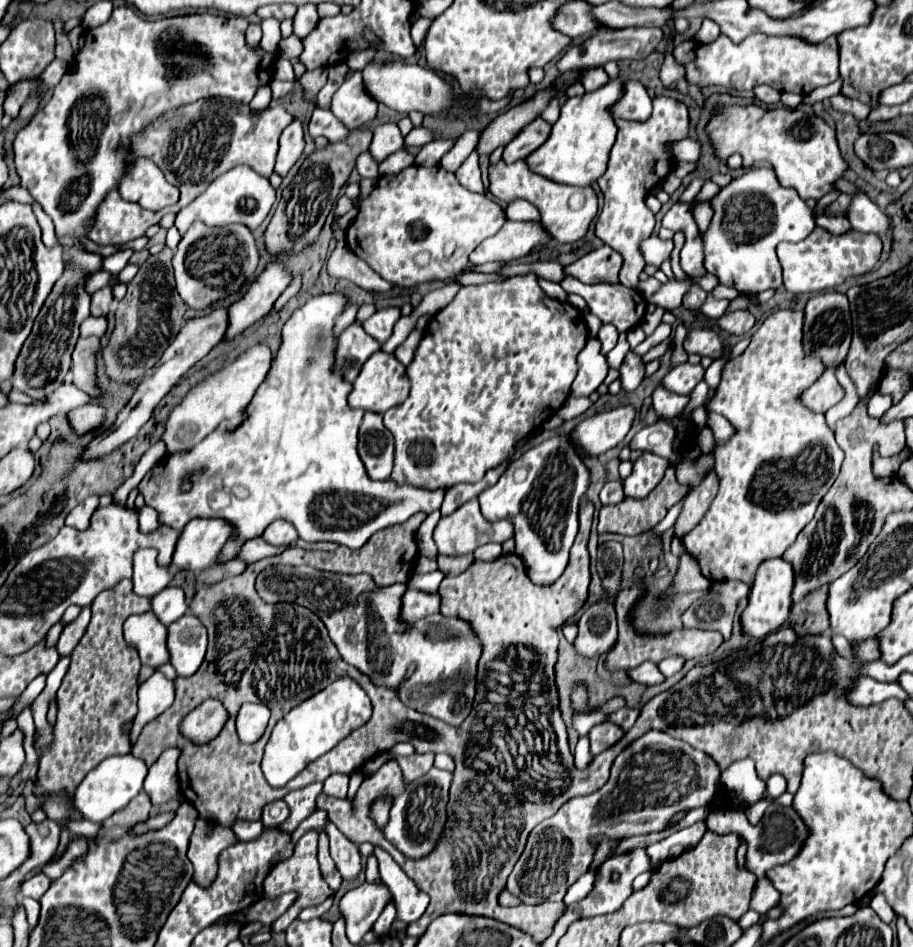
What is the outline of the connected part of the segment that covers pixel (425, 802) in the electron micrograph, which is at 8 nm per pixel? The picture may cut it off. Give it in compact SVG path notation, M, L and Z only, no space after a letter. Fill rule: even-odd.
M431 769L427 775L409 783L405 791L393 801L391 817L383 829L383 835L405 857L423 859L427 853L431 853L431 849L435 849L447 823L447 801L449 801L451 779L453 775L449 771Z

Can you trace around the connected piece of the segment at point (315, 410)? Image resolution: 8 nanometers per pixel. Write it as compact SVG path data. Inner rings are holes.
M331 293L311 297L305 305L295 309L283 327L283 343L277 357L273 359L271 371L245 409L245 421L233 431L219 425L219 429L207 435L193 449L169 455L139 483L139 493L145 497L145 503L161 513L163 525L169 525L177 531L195 517L223 517L231 521L237 527L237 535L233 543L225 545L221 553L221 563L227 563L235 557L235 553L239 551L239 541L259 537L263 529L275 519L291 521L303 541L333 541L351 549L359 549L373 533L395 523L403 523L417 511L431 513L443 503L445 489L415 489L411 485L395 485L395 481L389 479L371 481L371 477L367 477L365 465L359 459L357 451L363 411L349 407L347 397L353 387L351 383L343 381L339 373L331 371L335 361L335 339L331 329L335 317L345 307L345 301L347 299L341 293ZM187 475L191 475L191 487L189 491L183 491ZM221 491L229 495L229 503L221 509L215 509L215 505L211 503L215 493Z

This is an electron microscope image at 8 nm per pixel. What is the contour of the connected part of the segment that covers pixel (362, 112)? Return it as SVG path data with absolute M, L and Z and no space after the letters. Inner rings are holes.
M353 73L333 95L331 111L347 129L359 129L377 117L377 101L365 91L361 73Z

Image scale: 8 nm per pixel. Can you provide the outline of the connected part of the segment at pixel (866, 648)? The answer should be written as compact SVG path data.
M867 639L865 643L861 643L857 647L857 657L861 661L873 661L873 659L879 659L879 647L875 643L875 639Z

